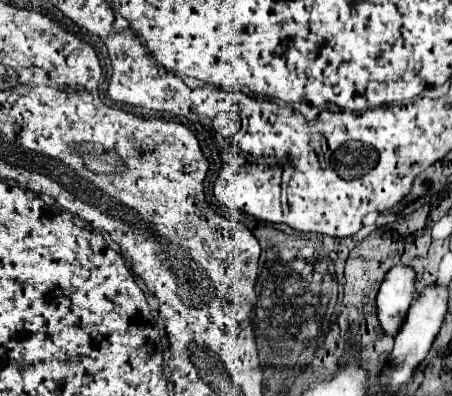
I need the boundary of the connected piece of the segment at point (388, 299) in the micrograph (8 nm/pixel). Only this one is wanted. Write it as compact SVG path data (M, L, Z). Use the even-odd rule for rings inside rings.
M393 265L379 289L377 295L377 315L383 331L389 337L395 337L403 317L409 311L409 305L415 299L415 271L409 265Z

